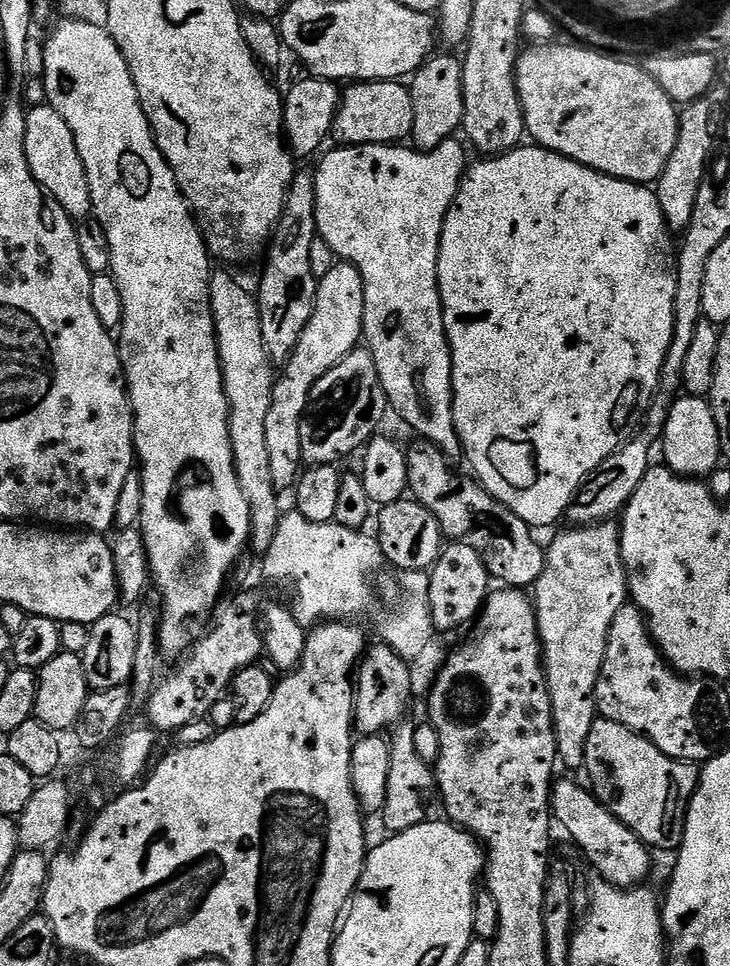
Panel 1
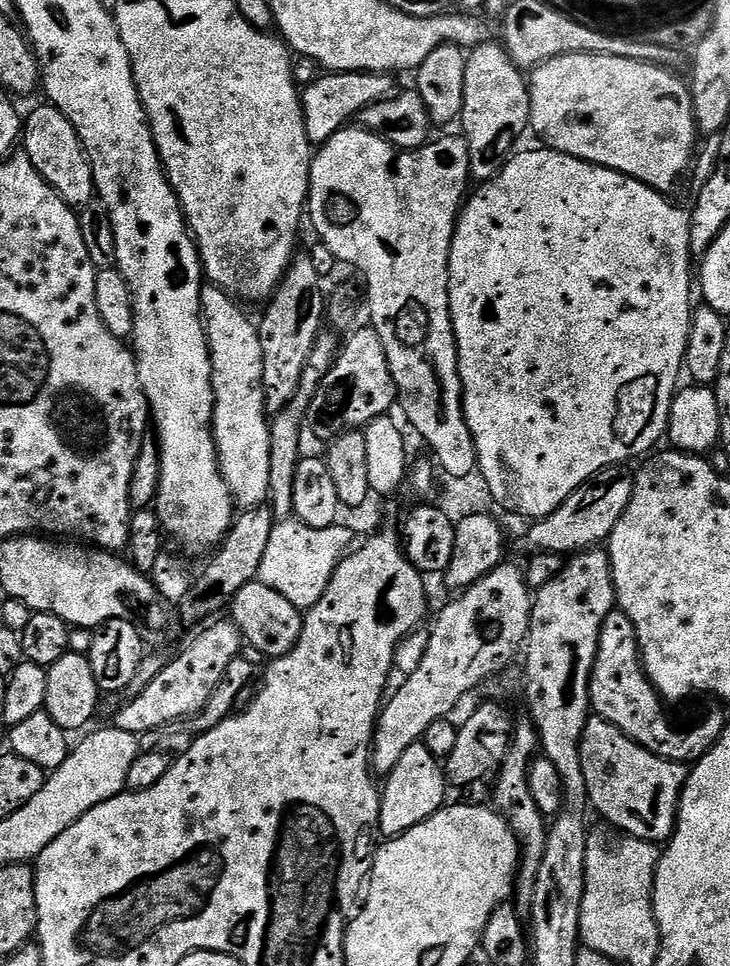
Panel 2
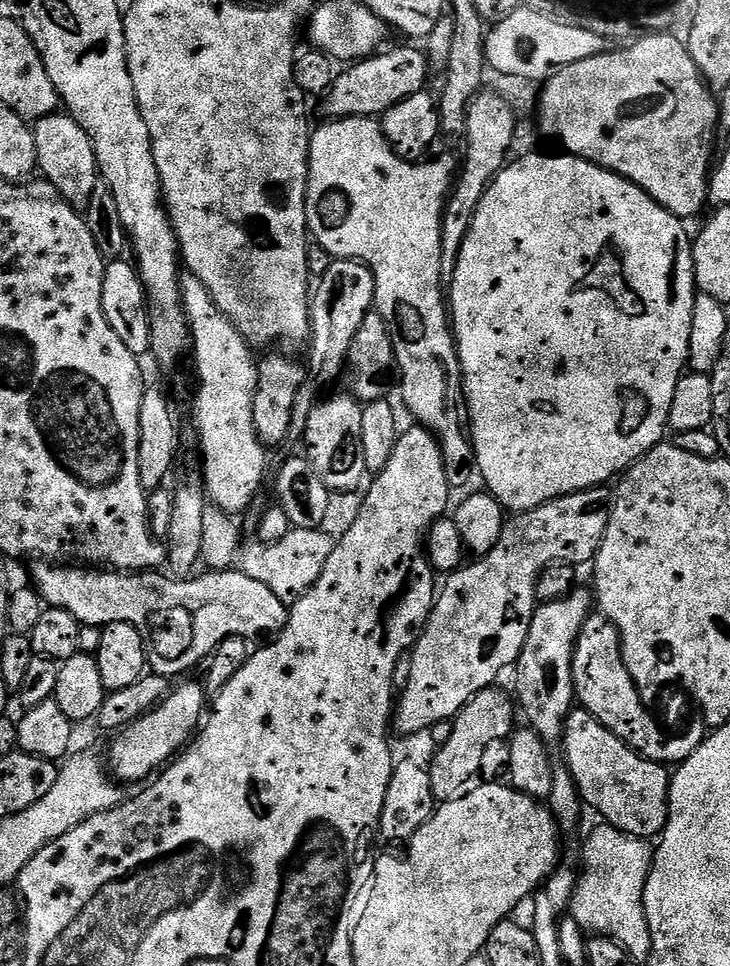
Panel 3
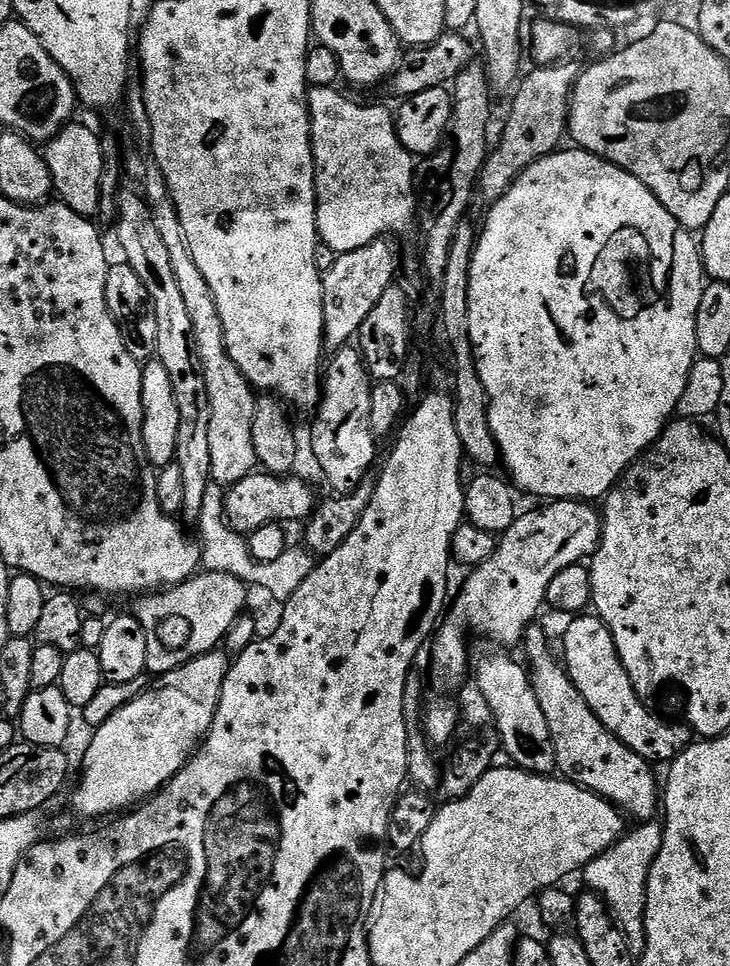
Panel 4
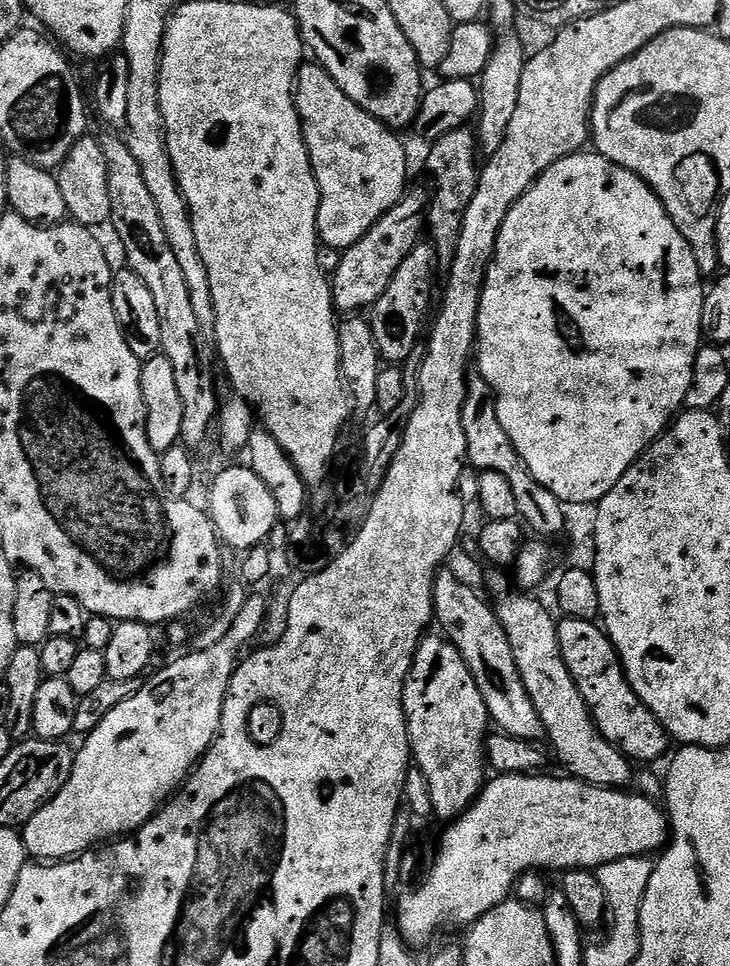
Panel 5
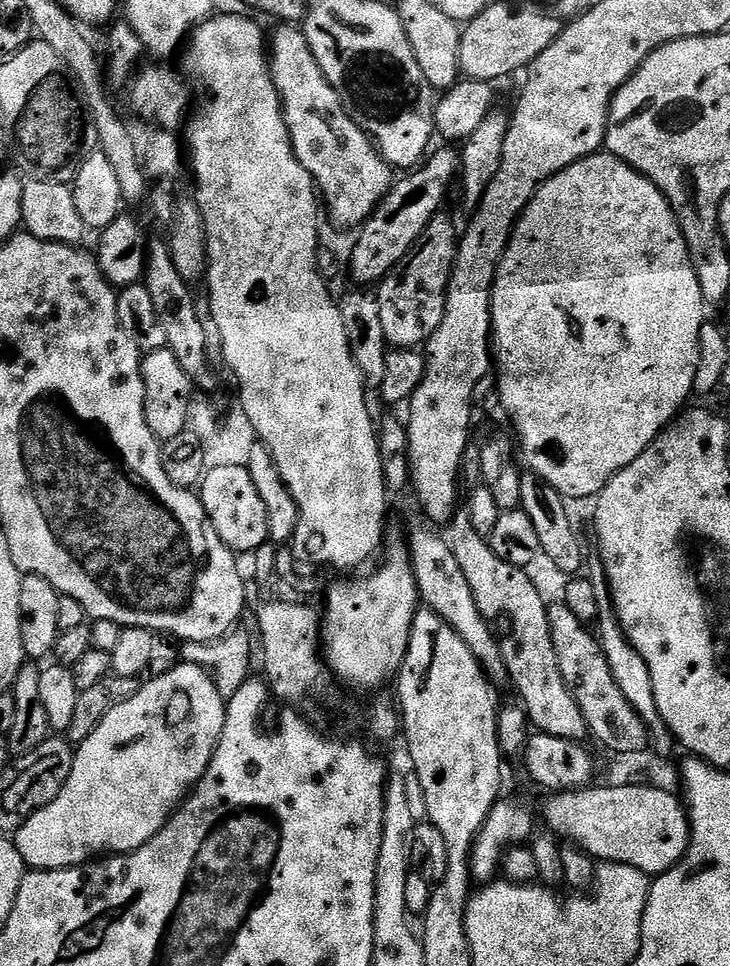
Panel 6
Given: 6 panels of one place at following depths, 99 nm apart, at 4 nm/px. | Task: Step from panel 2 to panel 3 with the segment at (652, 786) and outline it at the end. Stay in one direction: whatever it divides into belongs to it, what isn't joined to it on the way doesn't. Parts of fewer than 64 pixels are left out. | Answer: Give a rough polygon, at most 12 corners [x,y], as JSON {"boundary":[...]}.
{"boundary":[[582,707],[563,759],[580,799],[631,836],[668,824],[670,772]]}

